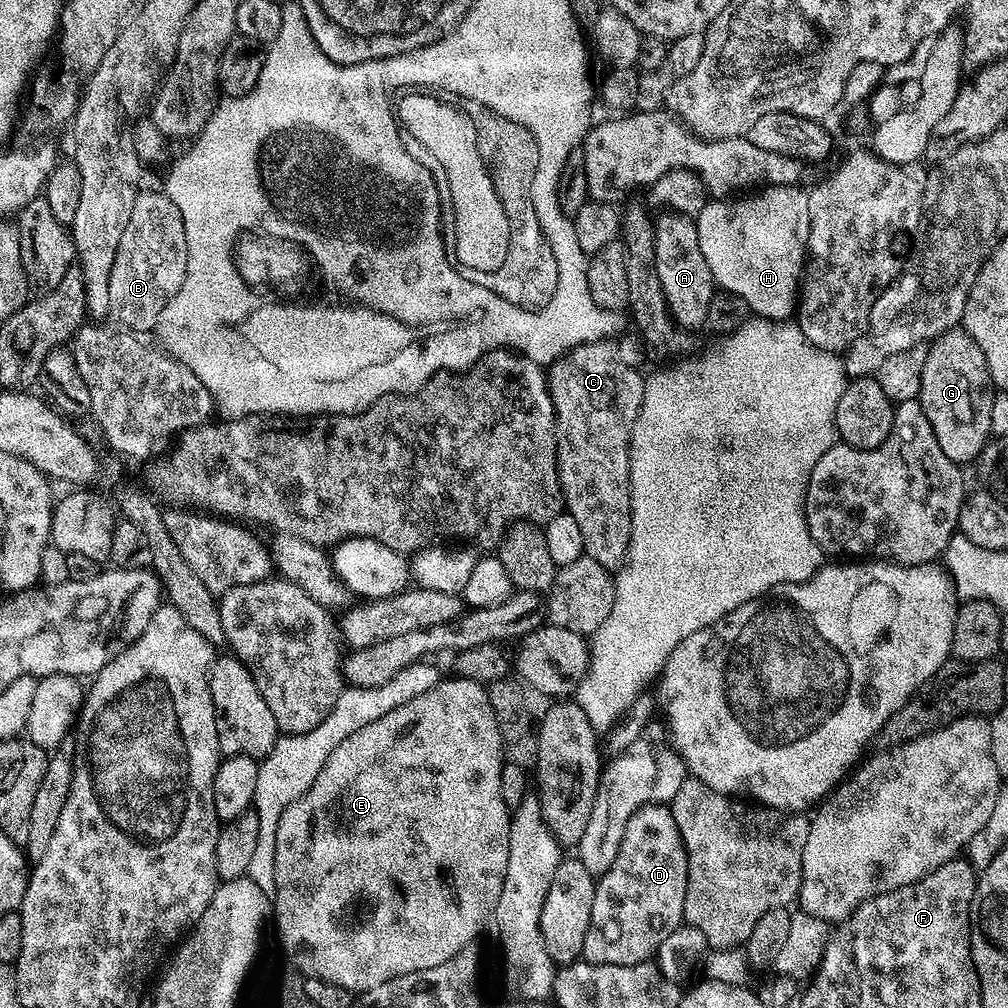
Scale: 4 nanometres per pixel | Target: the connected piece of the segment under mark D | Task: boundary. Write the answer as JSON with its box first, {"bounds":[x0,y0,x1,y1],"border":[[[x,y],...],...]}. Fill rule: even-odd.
{"bounds":[582,802,688,966],"border":[[[660,802],[643,804],[626,822],[618,854],[612,868],[596,881],[592,925],[586,934],[582,953],[590,964],[617,964],[630,966],[651,961],[656,951],[670,938],[675,928],[684,920],[684,903],[688,885],[688,857],[684,849],[684,839],[680,837],[678,826],[672,817],[671,807]]]}

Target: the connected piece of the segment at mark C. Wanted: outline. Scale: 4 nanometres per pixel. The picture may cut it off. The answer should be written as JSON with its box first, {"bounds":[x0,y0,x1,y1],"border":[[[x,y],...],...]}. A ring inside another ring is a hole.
{"bounds":[547,340,645,570],"border":[[[608,340],[580,344],[547,365],[548,393],[556,411],[556,469],[564,506],[578,522],[587,556],[609,570],[623,565],[632,537],[628,443],[640,413],[645,377],[620,360]]]}

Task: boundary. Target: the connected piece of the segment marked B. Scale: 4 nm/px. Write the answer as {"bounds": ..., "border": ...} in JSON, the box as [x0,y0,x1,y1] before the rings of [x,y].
{"bounds":[110,191,186,334],"border":[[[137,191],[130,222],[122,230],[114,270],[110,270],[111,315],[121,320],[125,329],[148,334],[155,329],[166,302],[178,294],[186,278],[186,230],[178,206],[163,191]]]}

